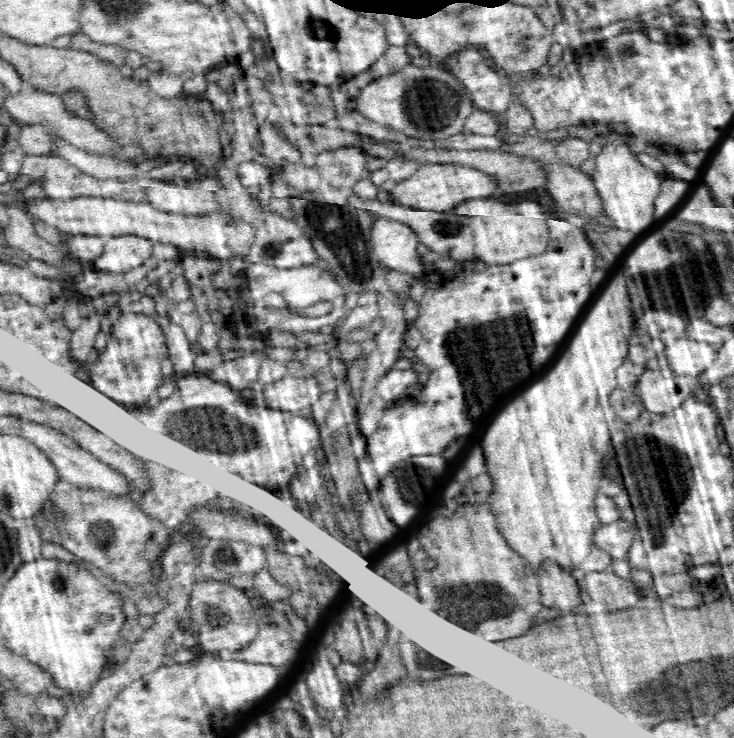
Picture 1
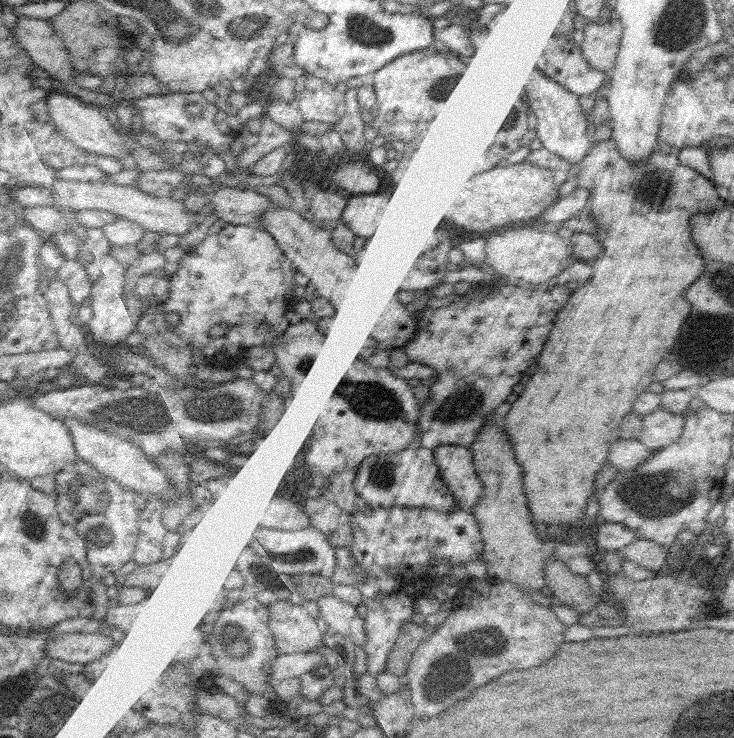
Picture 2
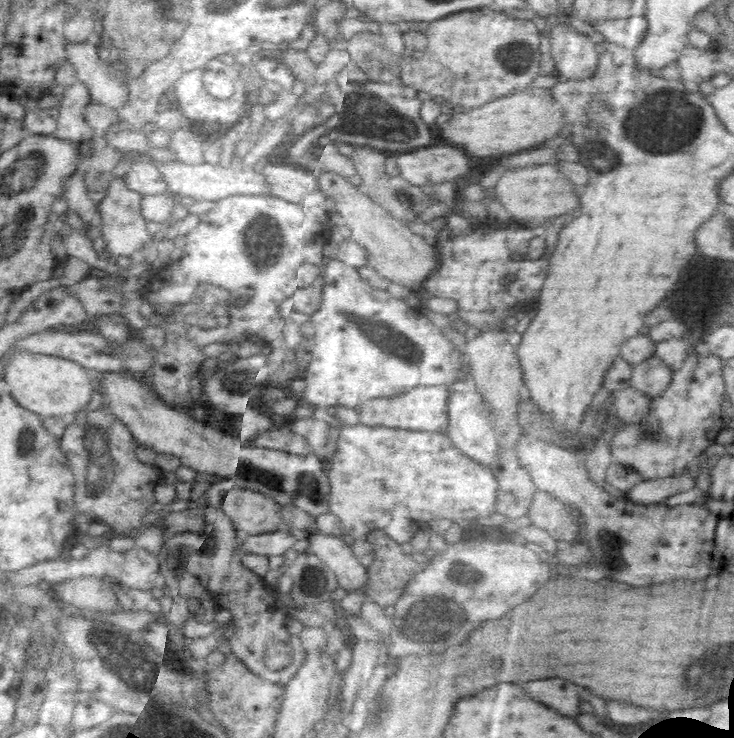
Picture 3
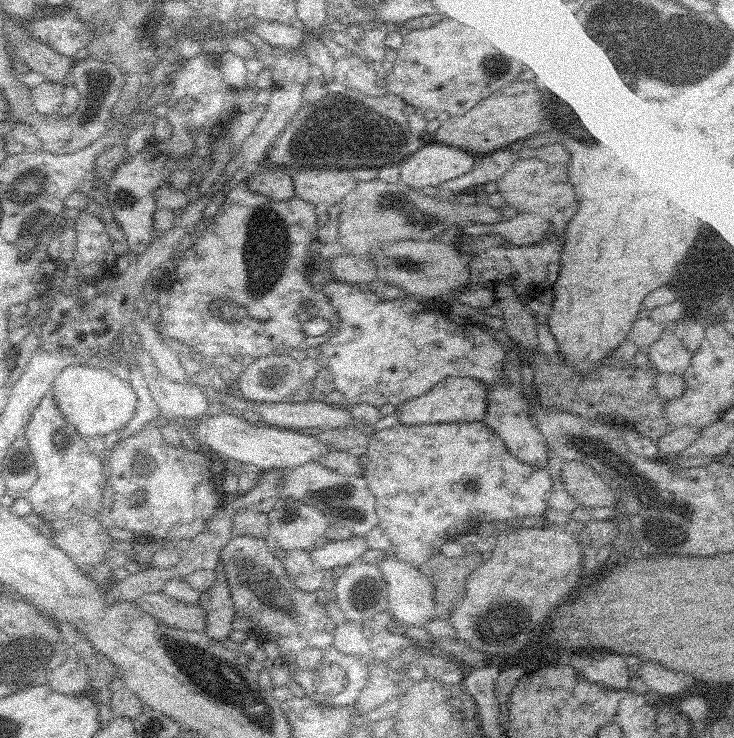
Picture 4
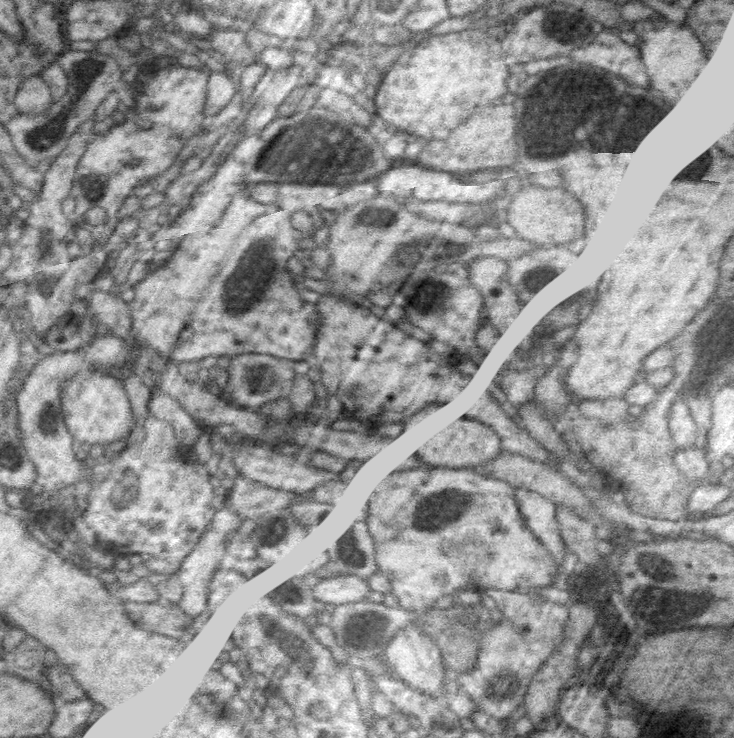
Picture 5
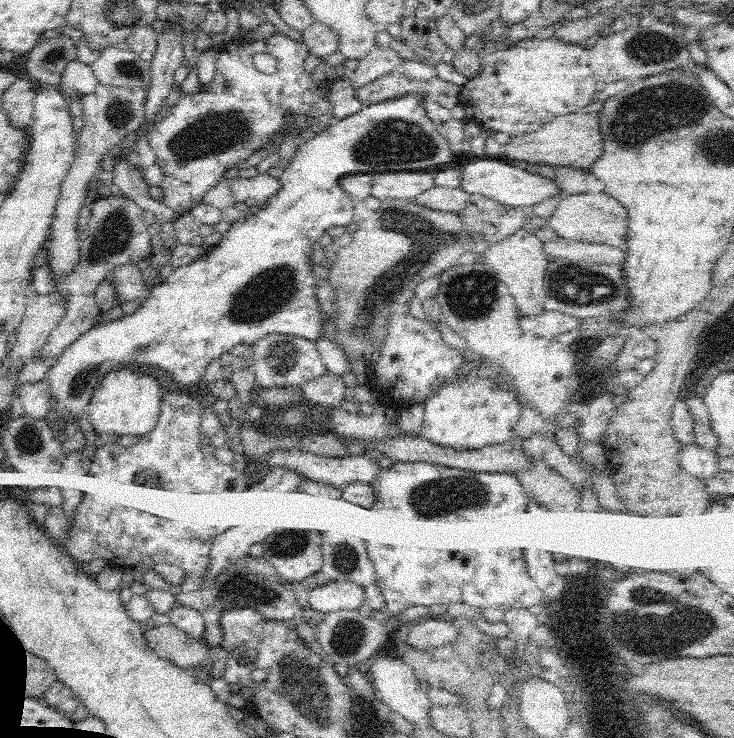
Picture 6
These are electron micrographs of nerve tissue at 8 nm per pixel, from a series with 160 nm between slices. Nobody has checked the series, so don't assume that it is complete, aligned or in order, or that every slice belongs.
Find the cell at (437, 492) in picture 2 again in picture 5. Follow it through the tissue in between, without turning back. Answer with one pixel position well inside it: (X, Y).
(455, 442)

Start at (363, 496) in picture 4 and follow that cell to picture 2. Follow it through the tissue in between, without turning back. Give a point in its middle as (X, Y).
(293, 552)

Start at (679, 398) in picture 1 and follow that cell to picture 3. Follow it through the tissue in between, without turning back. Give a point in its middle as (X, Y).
(652, 378)

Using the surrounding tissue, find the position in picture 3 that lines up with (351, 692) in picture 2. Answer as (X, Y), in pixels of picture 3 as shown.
(307, 580)

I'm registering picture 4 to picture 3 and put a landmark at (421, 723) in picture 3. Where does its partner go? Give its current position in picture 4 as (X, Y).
(488, 719)

